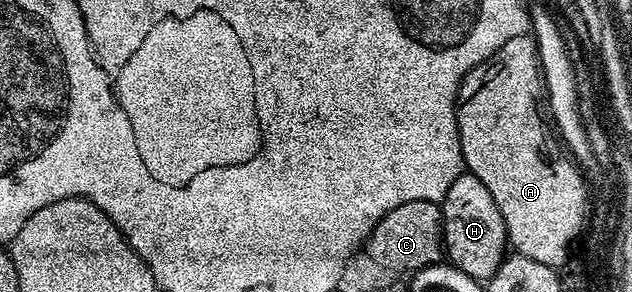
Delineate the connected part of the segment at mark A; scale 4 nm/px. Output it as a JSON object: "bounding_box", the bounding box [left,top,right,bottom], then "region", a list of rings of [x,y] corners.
{"bounding_box":[458,34,587,269],"region":[[[527,34],[504,42],[497,56],[485,60],[464,77],[458,85],[458,133],[465,171],[480,178],[480,182],[488,186],[488,194],[492,194],[496,206],[500,206],[509,247],[524,254],[524,258],[559,269],[572,255],[572,230],[584,212],[582,188],[585,189],[587,183],[578,165],[564,151],[548,119],[542,62],[538,59],[539,41],[532,37]]]}

